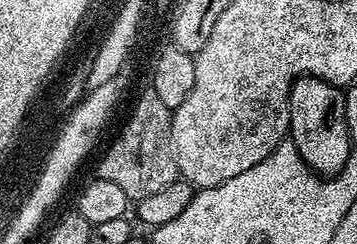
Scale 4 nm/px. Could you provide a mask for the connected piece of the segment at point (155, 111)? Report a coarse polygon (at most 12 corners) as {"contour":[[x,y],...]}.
{"contour":[[146,90],[98,179],[149,198],[179,176],[172,109]]}

